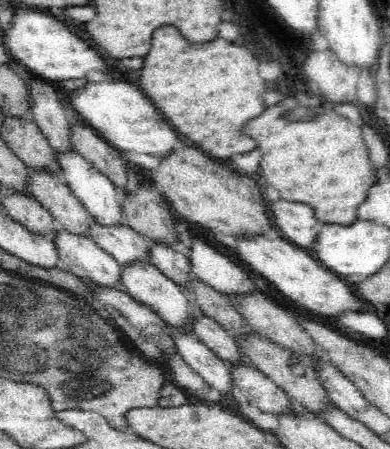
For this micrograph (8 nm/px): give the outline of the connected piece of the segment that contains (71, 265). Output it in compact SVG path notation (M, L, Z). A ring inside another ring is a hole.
M60 229L53 242L58 249L60 268L85 283L104 288L118 288L122 265L100 249L90 236L72 235Z

